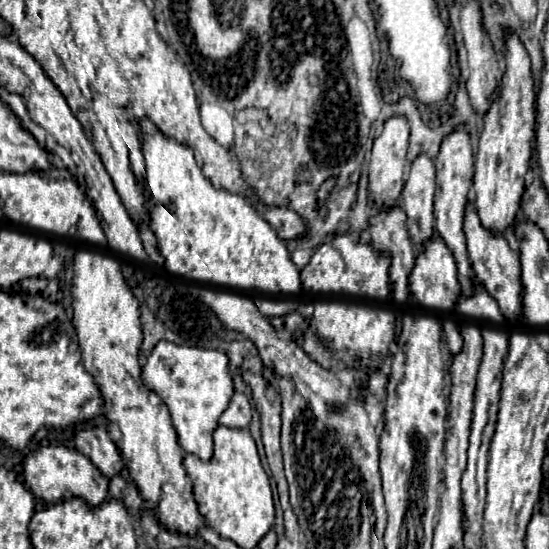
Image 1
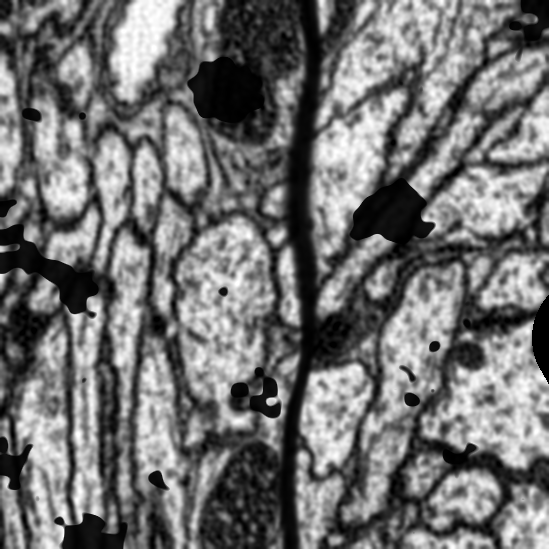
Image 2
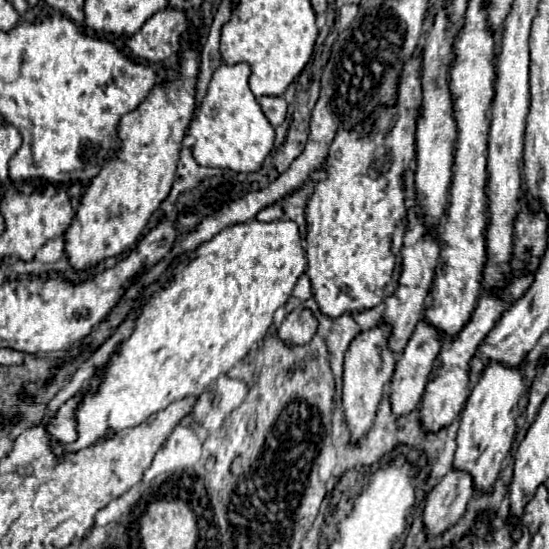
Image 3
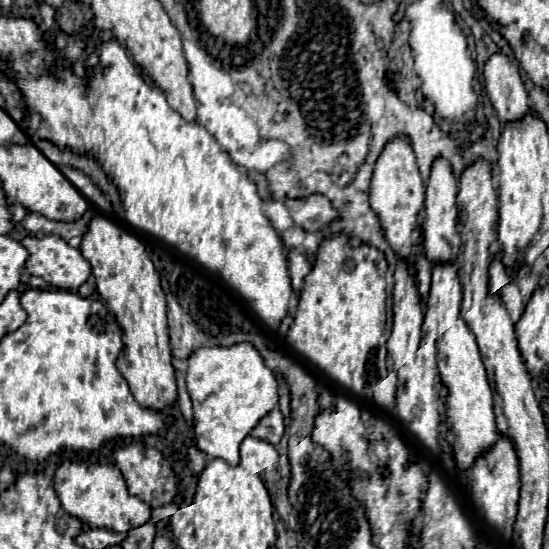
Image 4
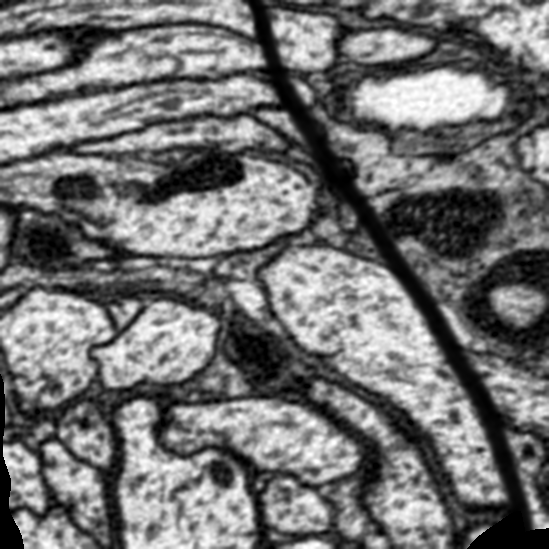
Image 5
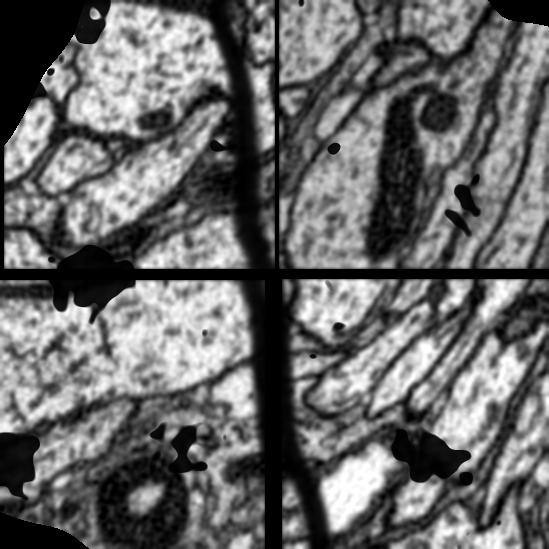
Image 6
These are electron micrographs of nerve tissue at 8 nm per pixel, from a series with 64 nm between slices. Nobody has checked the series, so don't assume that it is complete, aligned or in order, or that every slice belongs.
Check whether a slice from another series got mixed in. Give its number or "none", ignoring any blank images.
none

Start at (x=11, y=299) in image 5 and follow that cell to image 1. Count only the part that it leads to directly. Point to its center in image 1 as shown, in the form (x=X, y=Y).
(x=266, y=545)

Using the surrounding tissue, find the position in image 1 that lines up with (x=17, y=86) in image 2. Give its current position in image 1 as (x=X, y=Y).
(x=544, y=104)

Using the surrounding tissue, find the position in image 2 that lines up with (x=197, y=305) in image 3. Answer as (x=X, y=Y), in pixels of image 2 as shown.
(x=321, y=211)

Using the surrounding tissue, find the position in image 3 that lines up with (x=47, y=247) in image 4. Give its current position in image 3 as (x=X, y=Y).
(x=23, y=240)

